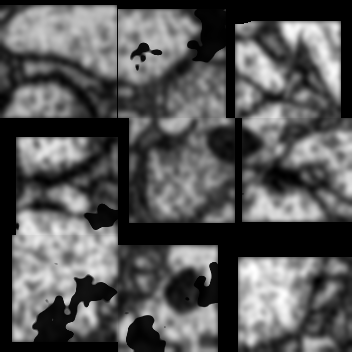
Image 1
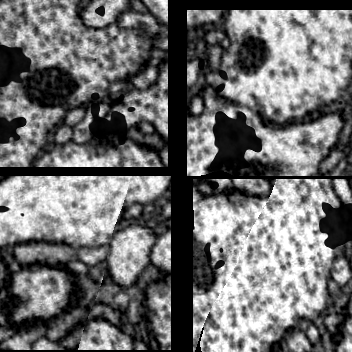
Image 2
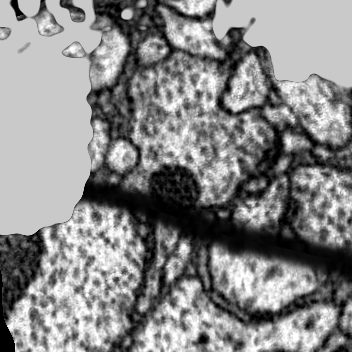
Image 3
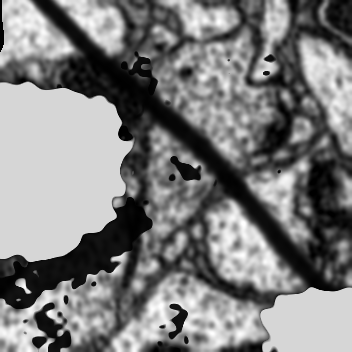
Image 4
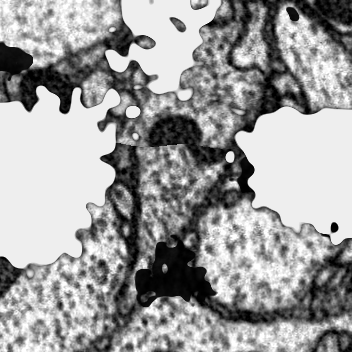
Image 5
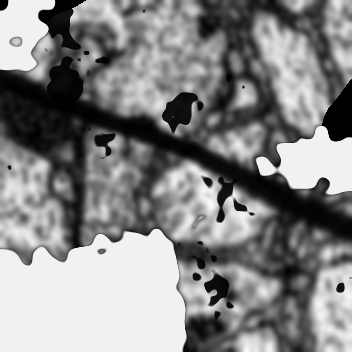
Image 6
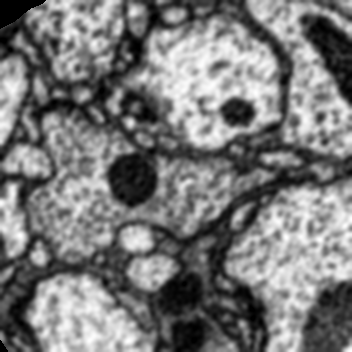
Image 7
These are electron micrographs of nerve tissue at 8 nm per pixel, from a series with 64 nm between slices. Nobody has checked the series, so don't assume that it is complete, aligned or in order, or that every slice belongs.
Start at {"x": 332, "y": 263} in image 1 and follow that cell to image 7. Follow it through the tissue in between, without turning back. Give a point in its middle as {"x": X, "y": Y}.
{"x": 173, "y": 14}

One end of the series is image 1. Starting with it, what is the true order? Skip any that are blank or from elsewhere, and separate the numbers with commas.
1, 2, 7, 3, 5, 4, 6

